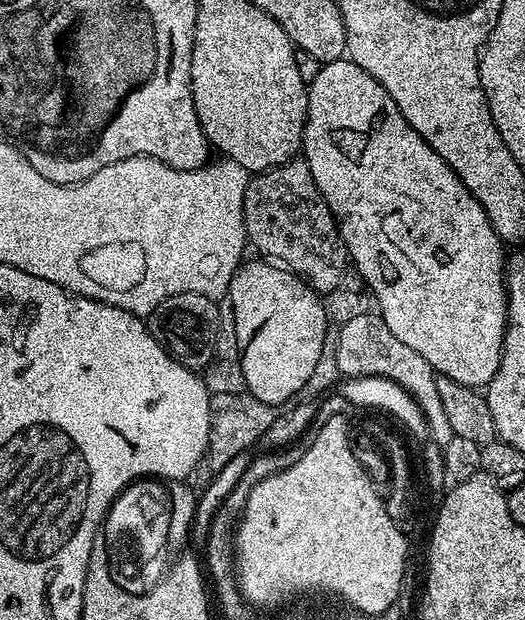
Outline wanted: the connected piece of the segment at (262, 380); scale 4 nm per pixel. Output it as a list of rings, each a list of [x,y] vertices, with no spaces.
[[[272,261],[257,262],[261,263],[242,262],[241,266],[237,268],[236,273],[233,275],[233,279],[229,282],[229,294],[227,296],[232,305],[234,305],[235,333],[237,334],[237,341],[240,347],[242,375],[245,378],[244,390],[261,403],[280,405],[279,403],[286,402],[285,404],[288,404],[295,399],[296,394],[306,385],[308,378],[311,377],[311,373],[315,370],[315,365],[319,362],[320,354],[323,353],[325,332],[327,330],[327,324],[325,324],[325,307],[321,304],[322,296],[314,291],[304,279],[300,279],[293,272],[286,271],[284,267]]]

